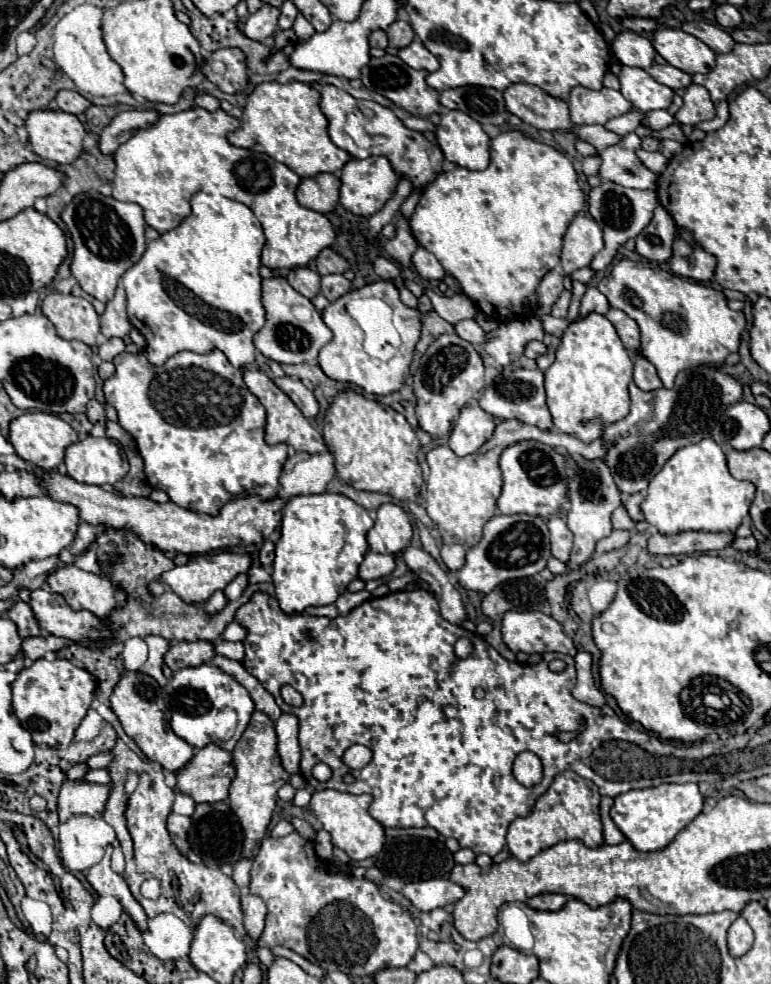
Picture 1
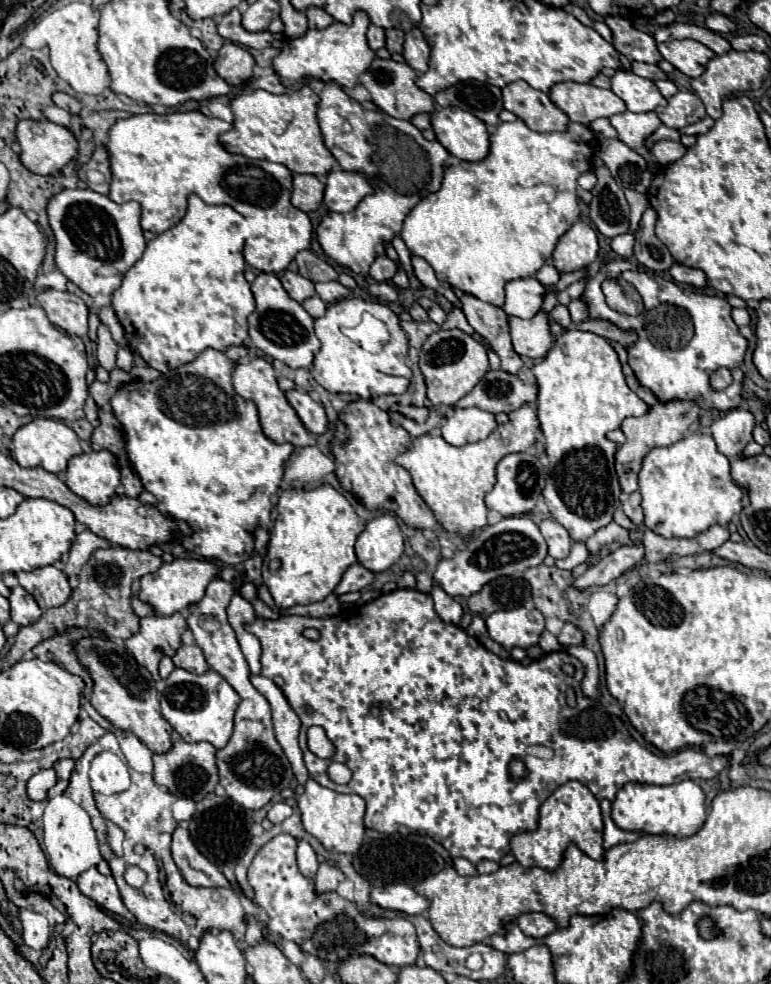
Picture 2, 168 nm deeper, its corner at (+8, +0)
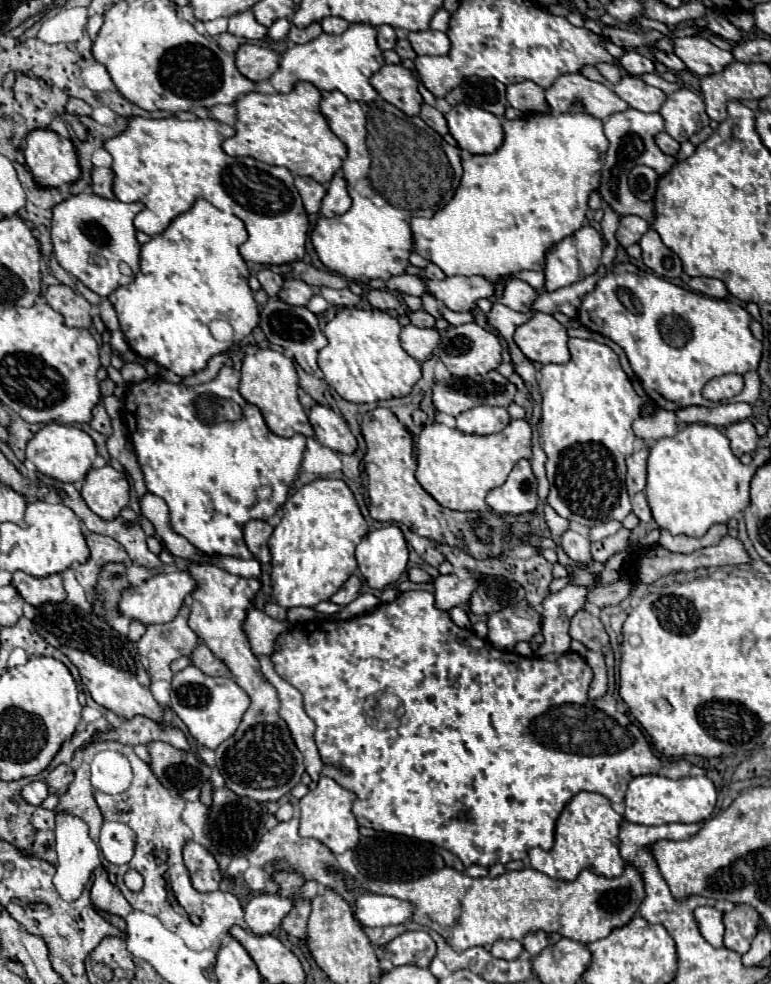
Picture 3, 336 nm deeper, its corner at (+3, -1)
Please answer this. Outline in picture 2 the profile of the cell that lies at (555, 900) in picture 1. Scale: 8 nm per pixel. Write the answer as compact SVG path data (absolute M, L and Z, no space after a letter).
M524 912L516 922L522 932L528 932L528 936L546 936L558 928L556 920L544 912Z

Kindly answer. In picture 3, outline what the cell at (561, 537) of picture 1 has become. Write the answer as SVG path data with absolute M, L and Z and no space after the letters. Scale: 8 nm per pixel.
M567 531L567 533L563 535L563 549L565 549L565 553L567 553L573 561L577 561L577 563L581 563L581 565L593 563L593 557L591 557L589 547L591 547L591 541L589 541L587 537L575 533L575 531Z

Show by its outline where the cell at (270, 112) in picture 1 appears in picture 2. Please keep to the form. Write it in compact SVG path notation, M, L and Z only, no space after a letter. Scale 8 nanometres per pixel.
M302 86L292 94L280 96L266 90L242 92L230 102L234 124L230 132L224 132L220 136L220 144L234 154L284 164L294 174L326 176L334 168L336 160L322 142L316 106L318 96L312 92L310 86Z

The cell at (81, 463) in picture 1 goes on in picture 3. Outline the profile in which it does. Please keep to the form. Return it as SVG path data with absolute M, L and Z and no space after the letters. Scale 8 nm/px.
M111 465L91 469L83 481L81 497L95 515L111 521L129 505L129 483L125 475Z

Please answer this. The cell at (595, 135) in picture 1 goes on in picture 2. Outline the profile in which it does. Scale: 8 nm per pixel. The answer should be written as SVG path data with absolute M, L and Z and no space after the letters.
M518 80L502 88L504 108L516 114L530 130L536 132L566 132L568 116L560 110L548 94L534 90L526 82Z

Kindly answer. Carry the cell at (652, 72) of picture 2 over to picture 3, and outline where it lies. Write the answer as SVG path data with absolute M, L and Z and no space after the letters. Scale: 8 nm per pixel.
M625 51L625 55L617 61L629 75L643 75L655 71L655 63L637 51Z

